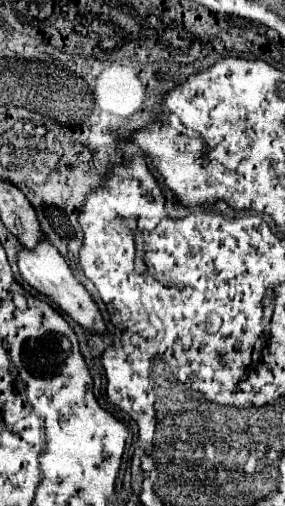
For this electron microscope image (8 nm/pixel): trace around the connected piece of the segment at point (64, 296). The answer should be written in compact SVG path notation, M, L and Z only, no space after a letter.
M42 238L32 250L22 244L18 246L18 270L20 270L20 276L24 278L24 282L28 282L36 292L40 292L50 302L54 302L74 322L82 324L82 328L98 330L98 332L102 332L106 328L96 302L88 294L88 290L74 278L68 262L64 260L64 256L60 256L60 252L52 246L52 242L48 238Z

